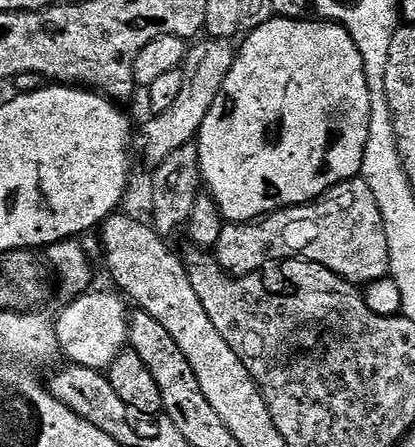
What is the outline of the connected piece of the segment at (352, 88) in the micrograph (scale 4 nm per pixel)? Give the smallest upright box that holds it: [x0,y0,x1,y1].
[197,17,371,223]

